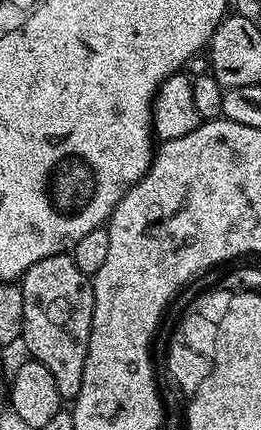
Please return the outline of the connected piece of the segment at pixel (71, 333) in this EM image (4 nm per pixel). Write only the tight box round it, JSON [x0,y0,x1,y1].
[19,254,94,400]

